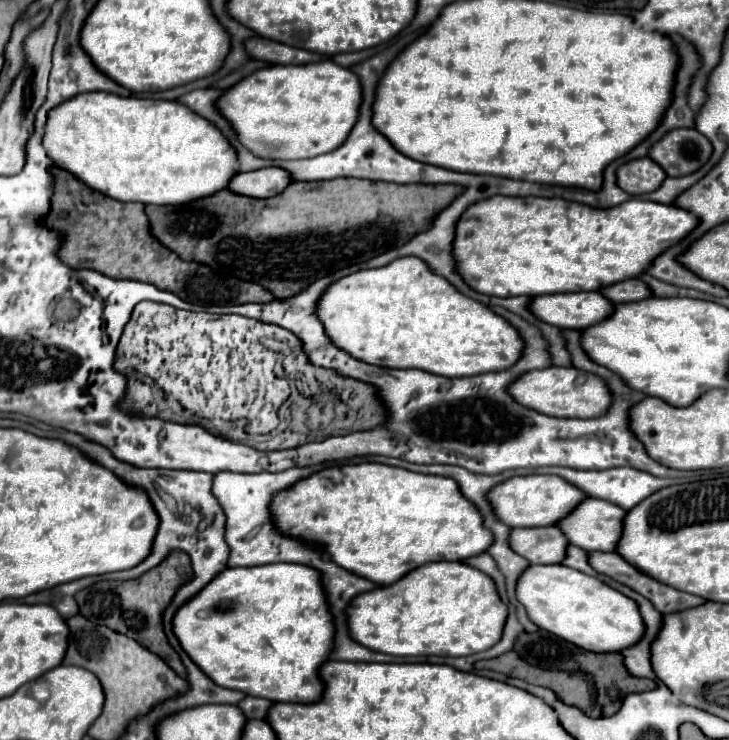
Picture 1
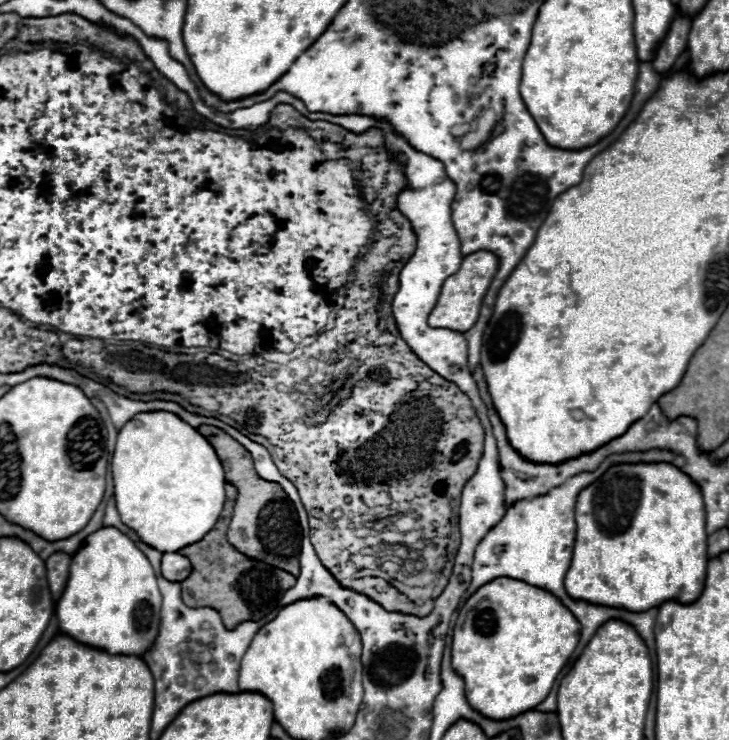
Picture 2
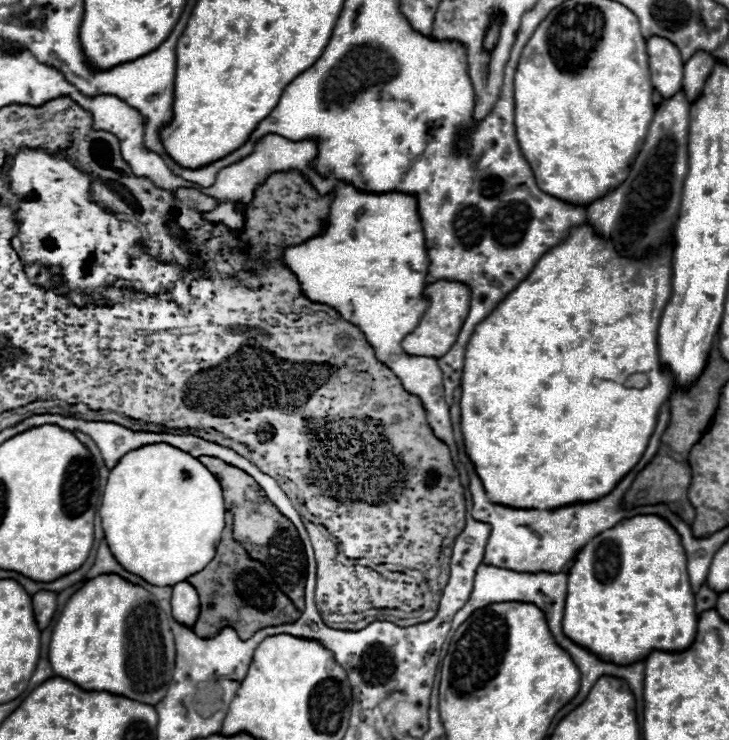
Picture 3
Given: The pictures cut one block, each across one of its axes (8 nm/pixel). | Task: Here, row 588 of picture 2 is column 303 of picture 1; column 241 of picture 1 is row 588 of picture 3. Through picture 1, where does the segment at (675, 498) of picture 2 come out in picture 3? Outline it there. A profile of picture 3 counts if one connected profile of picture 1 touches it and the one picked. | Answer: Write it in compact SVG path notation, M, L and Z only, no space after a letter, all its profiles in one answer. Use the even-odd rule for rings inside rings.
M634 516L590 540L568 572L564 634L602 660L634 664L654 650L682 652L696 636L694 592L676 530L658 516Z

